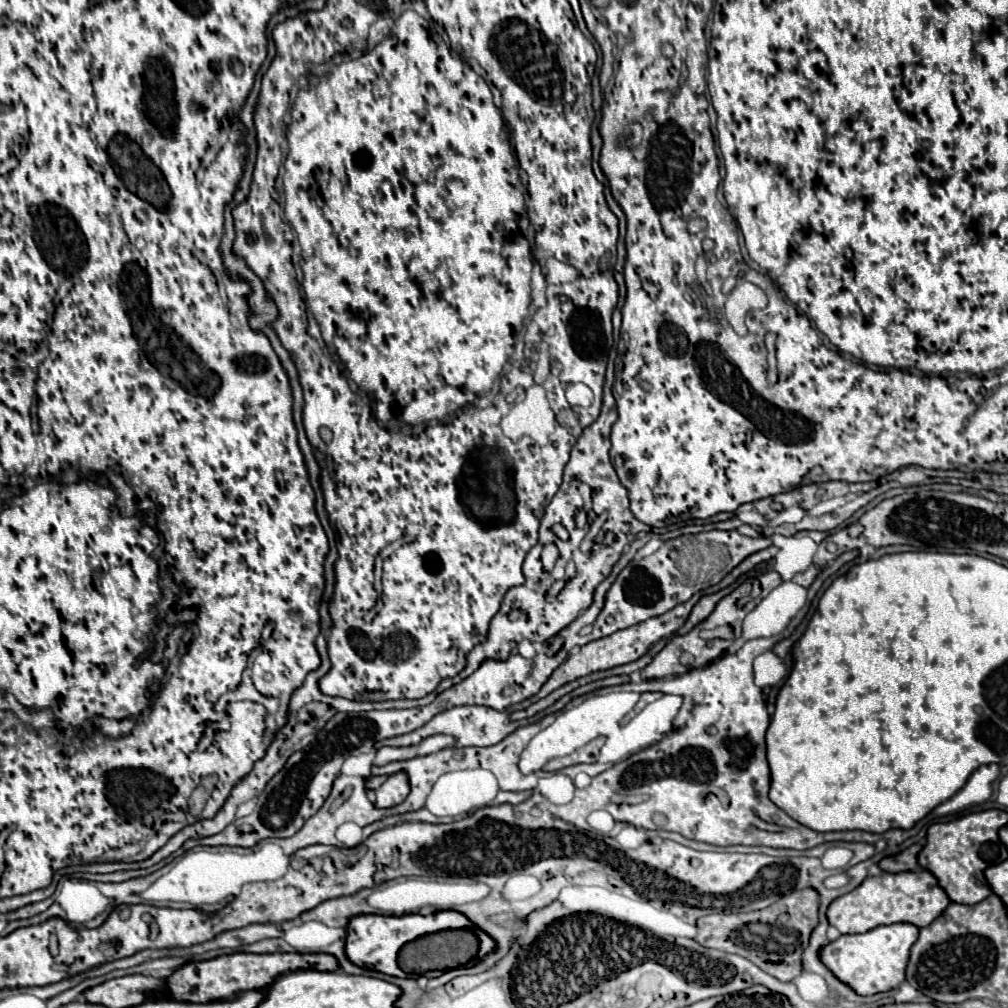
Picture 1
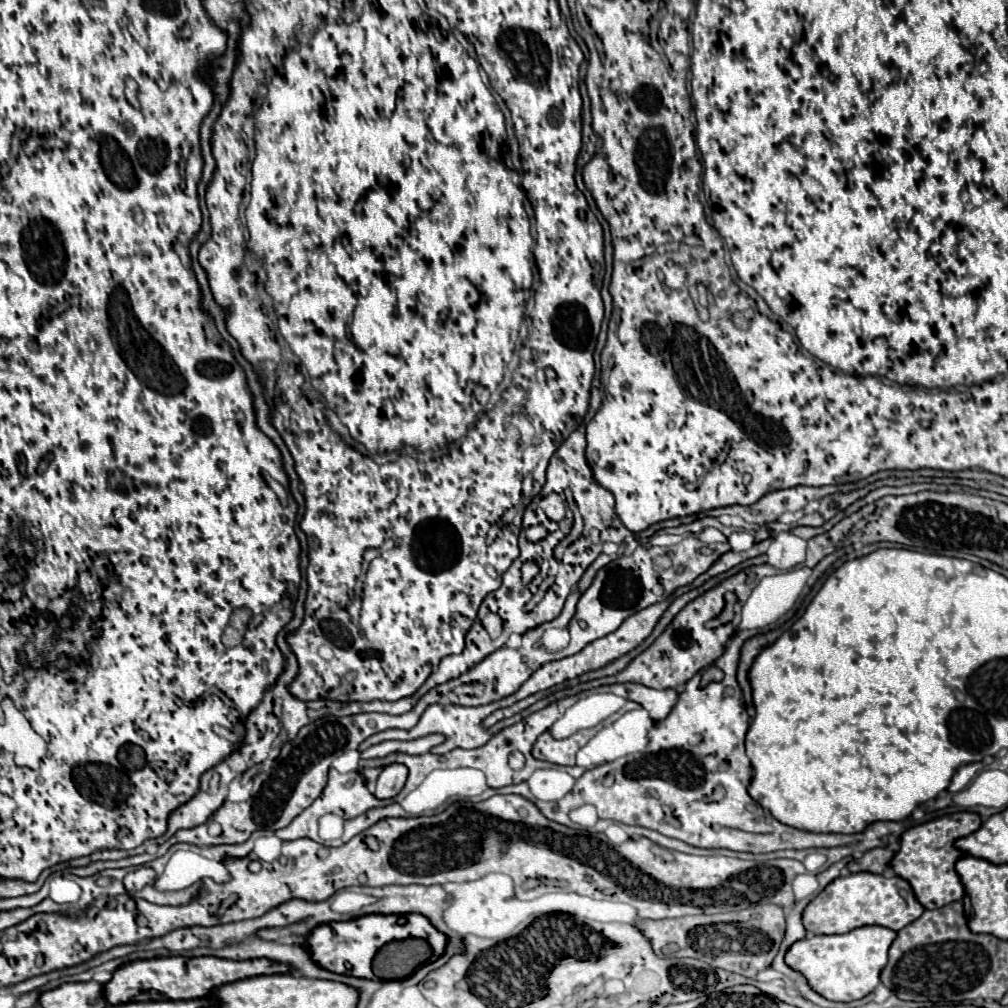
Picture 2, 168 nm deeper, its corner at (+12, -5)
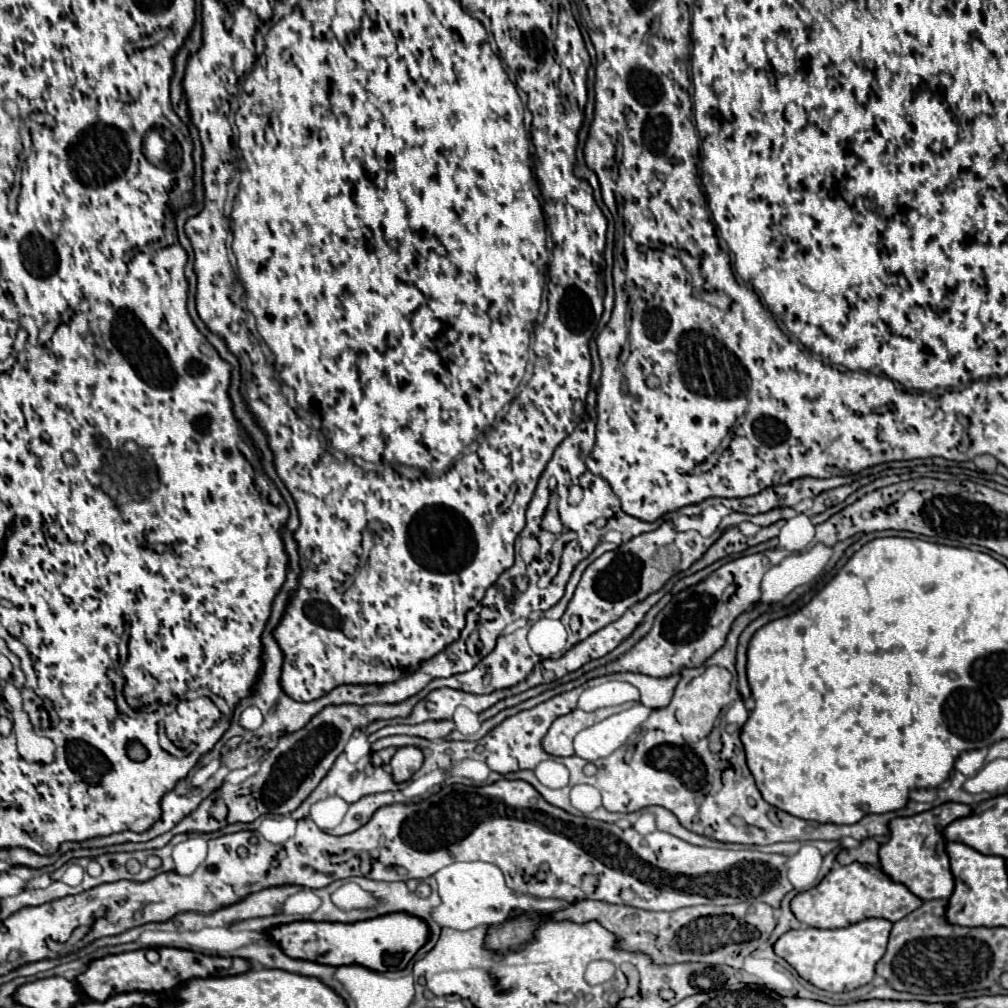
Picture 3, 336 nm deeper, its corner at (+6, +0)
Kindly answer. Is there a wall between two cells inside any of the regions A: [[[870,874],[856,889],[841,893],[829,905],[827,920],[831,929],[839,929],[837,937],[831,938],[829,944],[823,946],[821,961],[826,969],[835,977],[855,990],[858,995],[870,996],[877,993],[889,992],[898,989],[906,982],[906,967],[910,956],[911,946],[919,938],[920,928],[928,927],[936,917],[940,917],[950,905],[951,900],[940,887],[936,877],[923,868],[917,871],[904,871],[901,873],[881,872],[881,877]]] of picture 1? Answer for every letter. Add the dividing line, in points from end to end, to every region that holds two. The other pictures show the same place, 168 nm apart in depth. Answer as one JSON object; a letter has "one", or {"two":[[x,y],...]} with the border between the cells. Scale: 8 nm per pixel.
{"A":{"two":[[920,927],[910,922],[893,922],[891,924],[880,924],[865,932],[839,934]]}}

